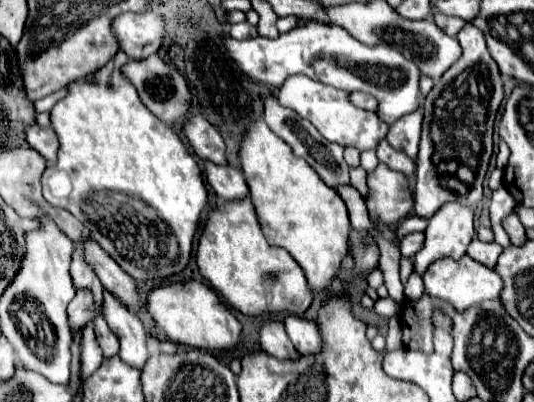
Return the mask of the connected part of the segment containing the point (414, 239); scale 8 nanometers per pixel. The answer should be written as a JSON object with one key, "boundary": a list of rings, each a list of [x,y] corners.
{"boundary":[[[410,233],[406,235],[402,241],[400,241],[400,251],[402,251],[402,257],[412,257],[418,249],[422,249],[422,243],[424,243],[424,233]]]}

